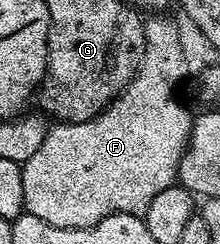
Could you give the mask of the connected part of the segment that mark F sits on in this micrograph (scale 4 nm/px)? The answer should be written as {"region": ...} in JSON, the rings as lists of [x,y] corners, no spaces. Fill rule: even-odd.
{"region":[[[151,16],[144,21],[145,52],[141,56],[138,72],[122,94],[95,118],[52,125],[41,148],[37,148],[37,152],[22,163],[25,184],[23,208],[26,213],[57,228],[89,228],[110,214],[146,215],[153,196],[176,185],[179,161],[191,135],[193,114],[179,103],[175,95],[179,81],[187,74],[187,58],[183,55],[179,26],[171,18],[159,17],[163,16]]]}

